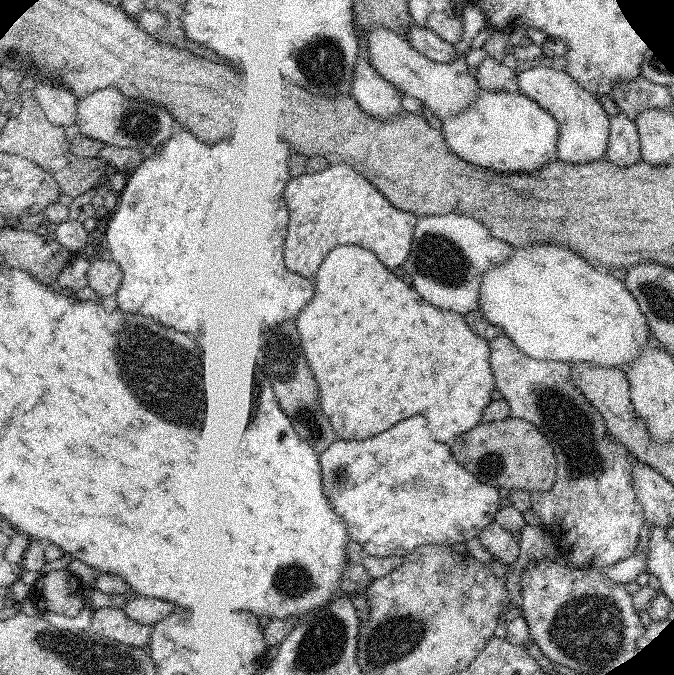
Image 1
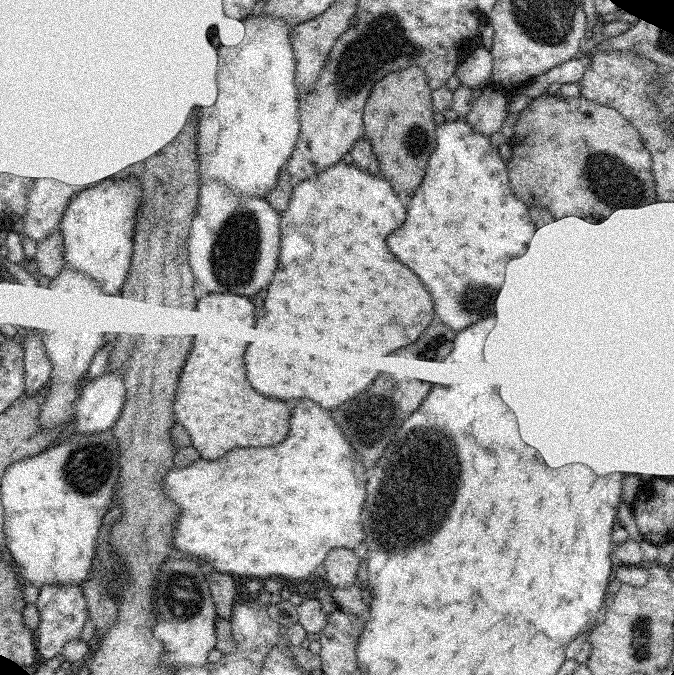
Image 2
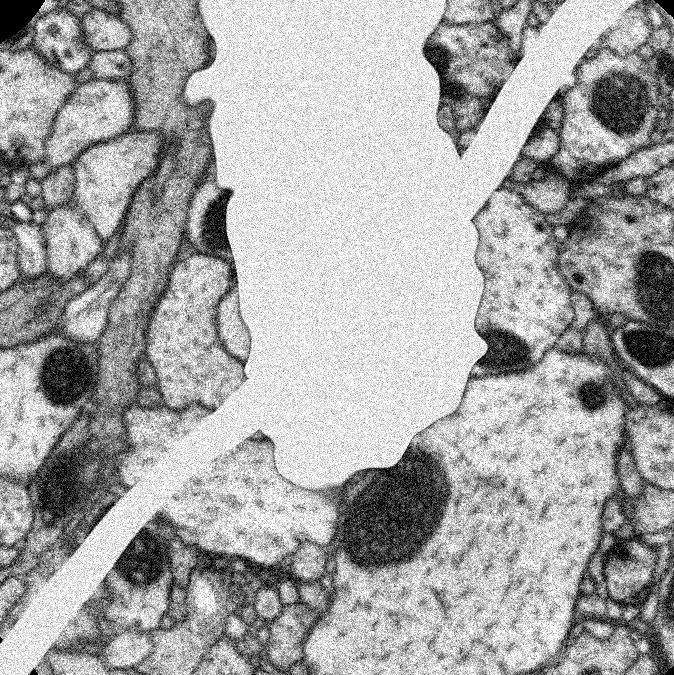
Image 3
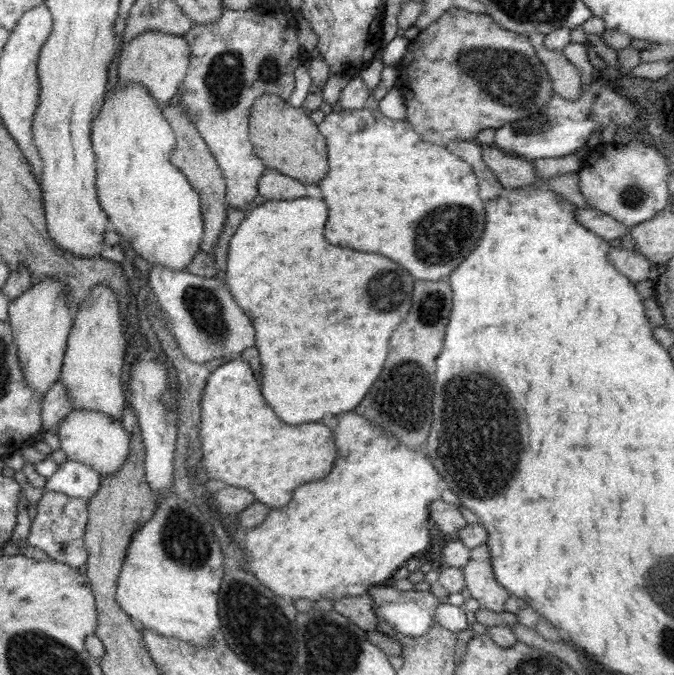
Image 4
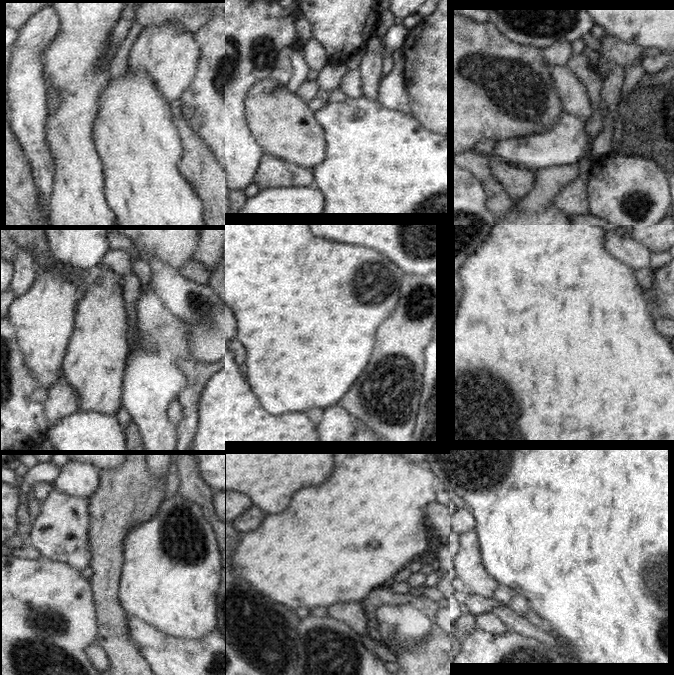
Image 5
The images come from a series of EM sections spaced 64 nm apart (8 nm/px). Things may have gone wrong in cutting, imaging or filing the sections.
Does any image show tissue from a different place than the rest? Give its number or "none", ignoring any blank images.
none

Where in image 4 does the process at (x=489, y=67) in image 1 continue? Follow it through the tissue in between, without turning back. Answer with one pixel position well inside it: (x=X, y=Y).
(x=55, y=408)

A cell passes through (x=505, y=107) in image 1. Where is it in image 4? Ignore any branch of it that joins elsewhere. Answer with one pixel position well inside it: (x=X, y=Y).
(x=91, y=370)

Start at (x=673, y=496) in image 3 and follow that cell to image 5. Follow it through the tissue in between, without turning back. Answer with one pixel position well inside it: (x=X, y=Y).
(x=660, y=230)

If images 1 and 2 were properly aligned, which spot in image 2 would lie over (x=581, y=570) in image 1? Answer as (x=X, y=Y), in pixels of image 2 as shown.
(x=492, y=27)

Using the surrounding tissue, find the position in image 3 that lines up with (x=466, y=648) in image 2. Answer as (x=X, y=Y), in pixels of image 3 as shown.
(x=423, y=667)

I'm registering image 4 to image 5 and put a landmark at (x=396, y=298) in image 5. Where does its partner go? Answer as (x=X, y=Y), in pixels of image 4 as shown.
(x=409, y=308)

